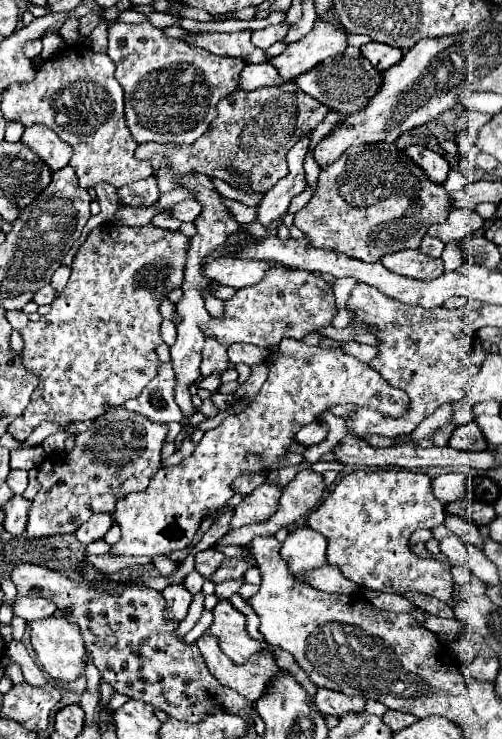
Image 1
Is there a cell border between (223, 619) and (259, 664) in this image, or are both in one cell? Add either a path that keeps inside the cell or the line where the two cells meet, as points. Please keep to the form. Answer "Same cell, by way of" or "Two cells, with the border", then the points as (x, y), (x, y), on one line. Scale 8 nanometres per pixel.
Two cells, with the border (205, 634), (216, 637), (223, 653), (237, 665), (246, 663), (254, 654), (262, 651), (262, 648)

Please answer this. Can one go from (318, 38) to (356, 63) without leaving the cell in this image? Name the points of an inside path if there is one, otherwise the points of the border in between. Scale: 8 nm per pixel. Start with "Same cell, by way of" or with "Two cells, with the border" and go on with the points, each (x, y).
Two cells, with the border (293, 80), (299, 77), (299, 75), (314, 69), (328, 58), (340, 55), (348, 46)

